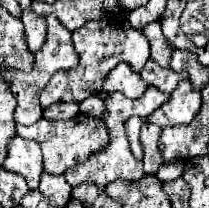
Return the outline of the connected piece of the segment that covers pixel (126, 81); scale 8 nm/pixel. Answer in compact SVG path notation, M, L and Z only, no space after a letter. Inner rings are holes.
M120 63L112 69L112 73L106 77L104 83L104 93L112 93L112 91L124 93L130 99L138 99L146 91L146 85L130 65Z

